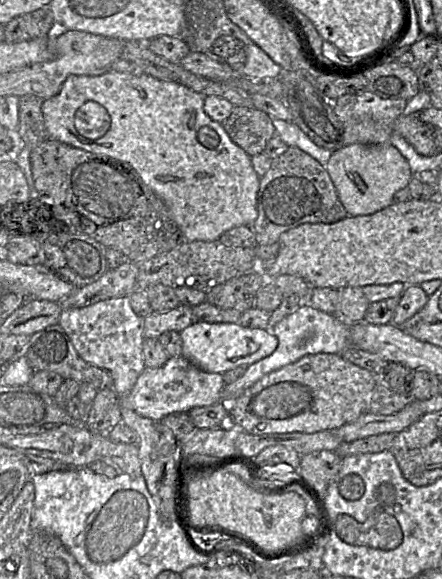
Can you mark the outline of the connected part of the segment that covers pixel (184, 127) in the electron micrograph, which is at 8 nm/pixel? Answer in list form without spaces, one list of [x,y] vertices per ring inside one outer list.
[[[109,70],[98,76],[68,76],[58,94],[43,101],[42,113],[49,138],[91,153],[110,156],[131,165],[142,181],[165,203],[185,241],[215,241],[219,240],[226,231],[233,227],[252,227],[258,217],[257,195],[260,188],[260,177],[254,170],[251,156],[230,139],[222,123],[213,120],[206,114],[204,111],[204,98],[204,95],[185,86],[161,80],[143,72],[124,73]]]

